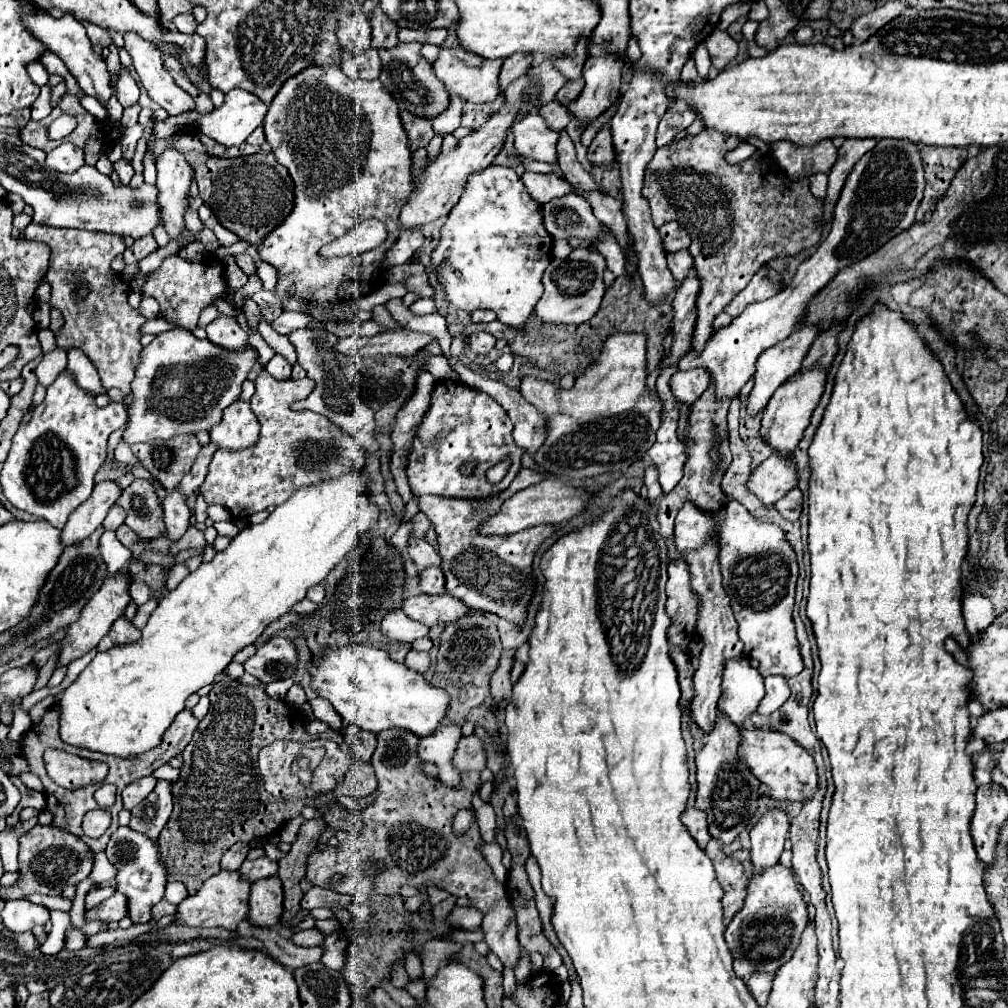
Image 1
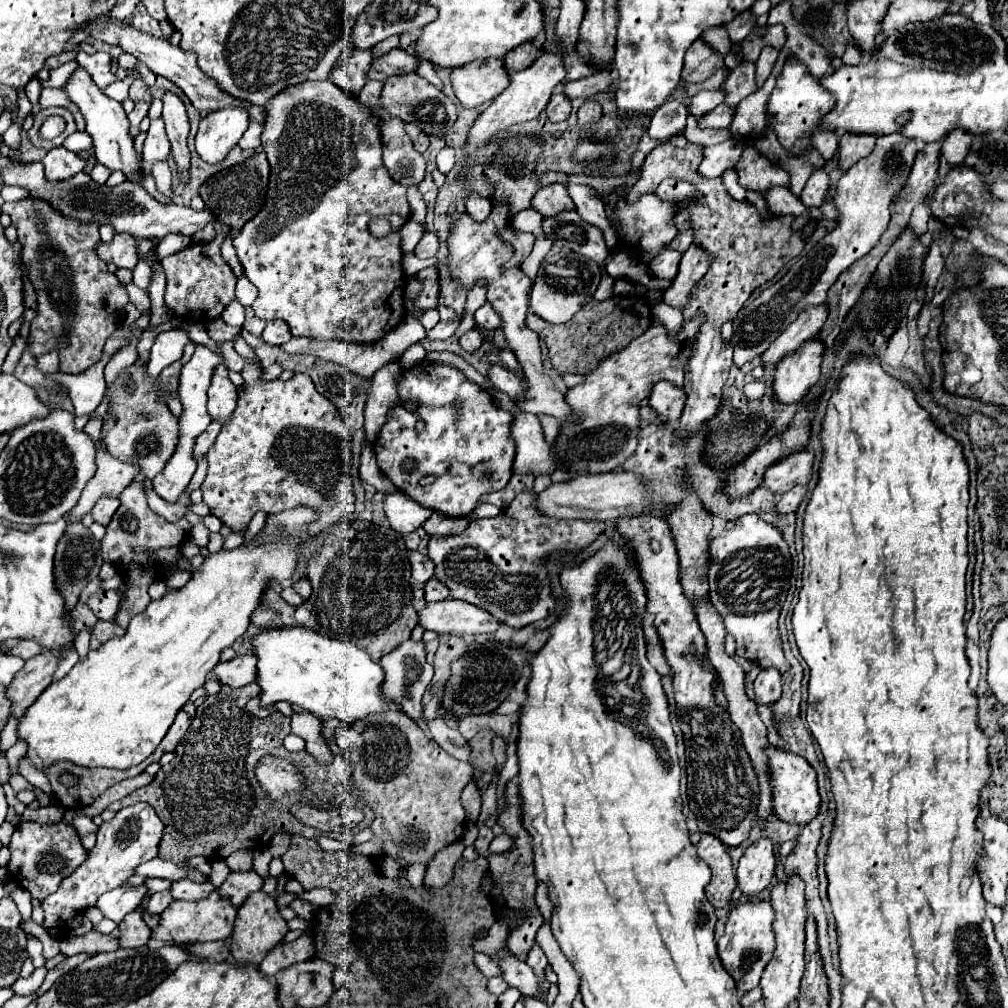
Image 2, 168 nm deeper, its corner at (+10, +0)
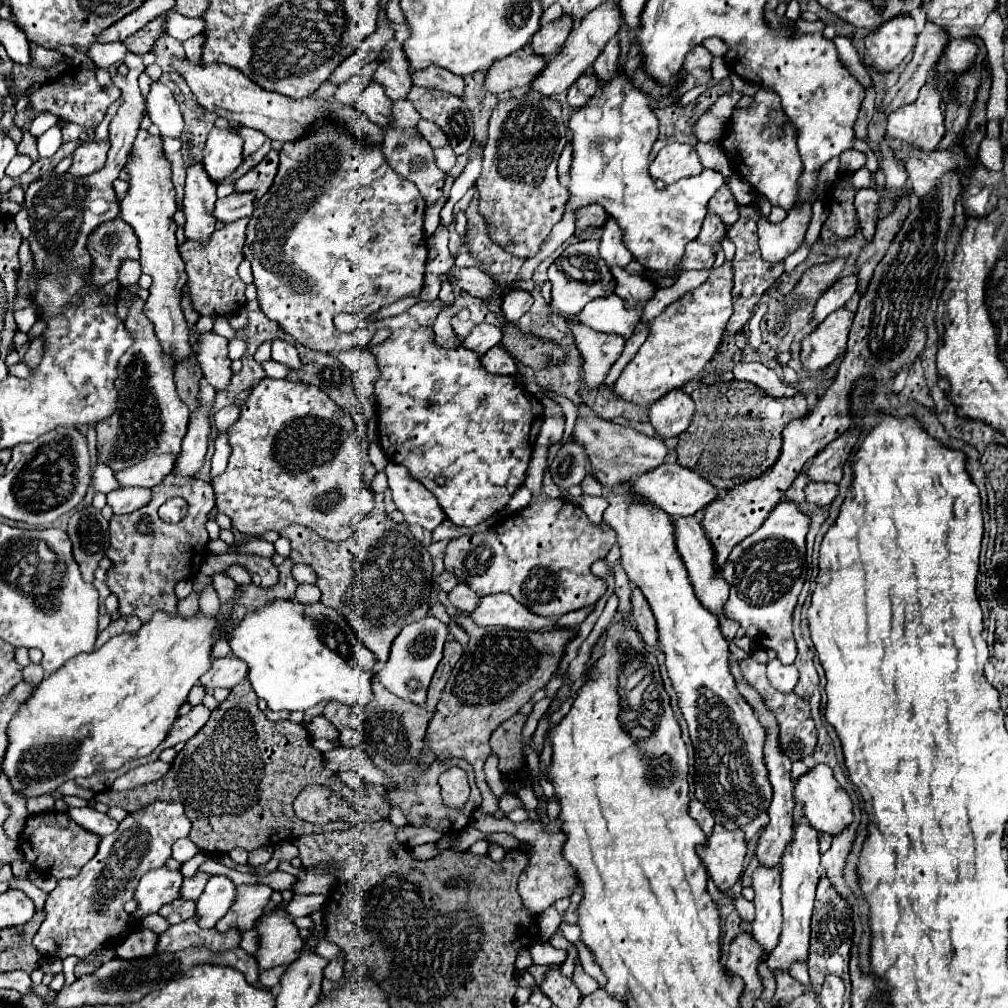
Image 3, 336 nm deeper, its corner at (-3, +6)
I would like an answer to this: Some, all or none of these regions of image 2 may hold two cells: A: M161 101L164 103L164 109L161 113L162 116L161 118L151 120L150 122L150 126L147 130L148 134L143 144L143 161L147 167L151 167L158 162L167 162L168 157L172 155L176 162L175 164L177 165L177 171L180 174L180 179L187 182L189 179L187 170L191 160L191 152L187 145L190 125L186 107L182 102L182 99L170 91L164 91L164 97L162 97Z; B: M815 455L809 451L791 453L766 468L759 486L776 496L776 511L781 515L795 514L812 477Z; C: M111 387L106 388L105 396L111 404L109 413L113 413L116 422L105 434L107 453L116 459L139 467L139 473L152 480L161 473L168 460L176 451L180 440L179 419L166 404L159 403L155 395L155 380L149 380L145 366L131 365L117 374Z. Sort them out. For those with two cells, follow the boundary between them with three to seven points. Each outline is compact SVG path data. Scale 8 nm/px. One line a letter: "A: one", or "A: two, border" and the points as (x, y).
A: two, border (161, 117), (171, 147), (171, 154)
B: two, border (806, 485), (797, 484), (776, 497)
C: one

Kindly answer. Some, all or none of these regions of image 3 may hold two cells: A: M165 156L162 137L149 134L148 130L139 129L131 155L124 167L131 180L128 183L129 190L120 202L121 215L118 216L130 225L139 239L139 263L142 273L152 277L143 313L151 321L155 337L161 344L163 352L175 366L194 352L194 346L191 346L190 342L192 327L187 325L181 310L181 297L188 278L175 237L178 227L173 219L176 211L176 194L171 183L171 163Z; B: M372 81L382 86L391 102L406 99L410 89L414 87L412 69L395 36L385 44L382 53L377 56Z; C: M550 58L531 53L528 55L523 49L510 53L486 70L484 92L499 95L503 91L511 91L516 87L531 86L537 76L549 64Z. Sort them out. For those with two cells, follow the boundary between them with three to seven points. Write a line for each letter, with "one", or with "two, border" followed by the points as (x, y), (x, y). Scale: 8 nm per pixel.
A: one
B: one
C: one

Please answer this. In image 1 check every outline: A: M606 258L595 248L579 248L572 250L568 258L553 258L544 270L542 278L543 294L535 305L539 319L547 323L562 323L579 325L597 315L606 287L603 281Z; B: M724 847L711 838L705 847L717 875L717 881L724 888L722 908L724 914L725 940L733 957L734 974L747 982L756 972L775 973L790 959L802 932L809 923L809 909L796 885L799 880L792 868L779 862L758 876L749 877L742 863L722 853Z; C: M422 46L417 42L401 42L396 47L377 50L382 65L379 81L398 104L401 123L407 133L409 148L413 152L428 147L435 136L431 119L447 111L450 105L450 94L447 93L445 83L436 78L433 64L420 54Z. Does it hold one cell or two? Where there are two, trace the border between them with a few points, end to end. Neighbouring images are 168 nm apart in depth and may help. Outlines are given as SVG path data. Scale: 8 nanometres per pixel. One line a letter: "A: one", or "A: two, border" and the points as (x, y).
A: one
B: two, border (750, 877), (746, 886), (745, 899), (727, 925)
C: two, border (400, 112), (406, 111), (430, 120)

